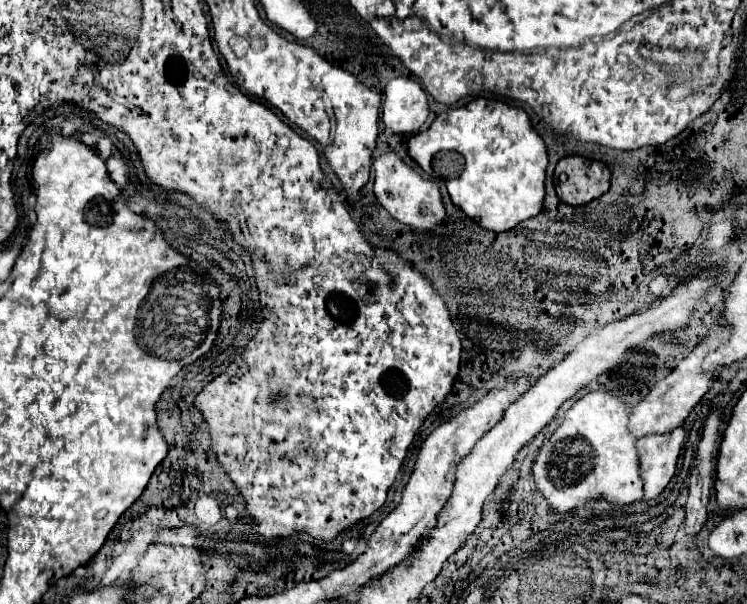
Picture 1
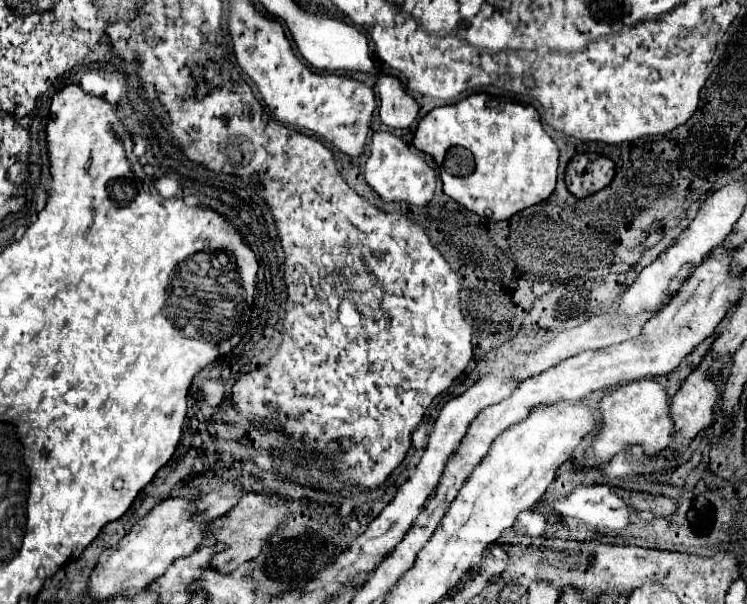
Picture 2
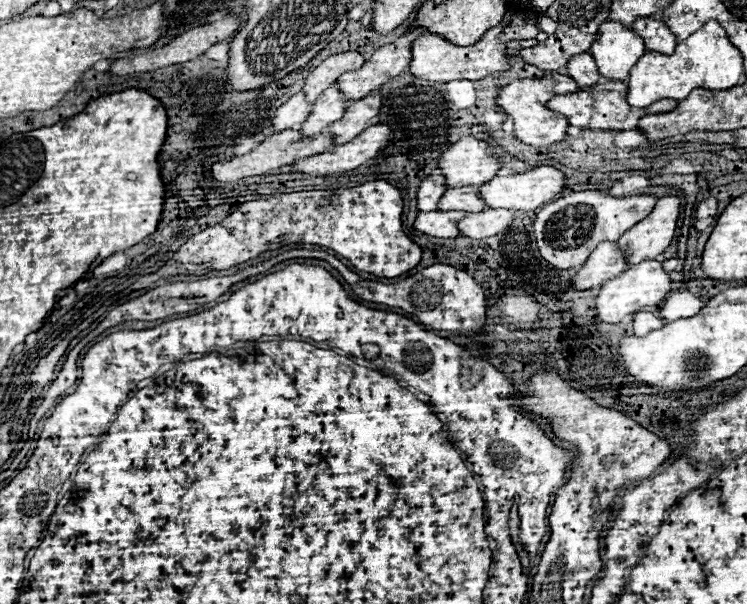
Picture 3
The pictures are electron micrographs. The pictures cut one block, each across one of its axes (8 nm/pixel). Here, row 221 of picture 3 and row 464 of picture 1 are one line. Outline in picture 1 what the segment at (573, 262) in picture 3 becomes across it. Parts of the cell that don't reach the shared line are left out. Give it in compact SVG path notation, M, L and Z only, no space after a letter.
M588 392L566 412L562 426L542 444L540 454L534 462L534 480L536 488L544 494L548 504L558 512L568 512L584 506L590 498L604 498L618 506L636 502L642 498L644 480L640 476L640 454L636 450L636 436L628 430L630 406L612 392Z

